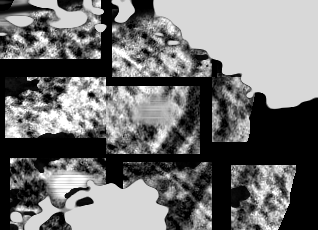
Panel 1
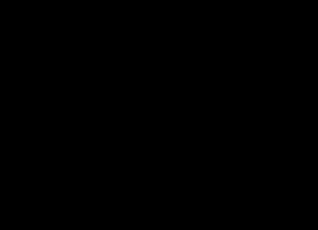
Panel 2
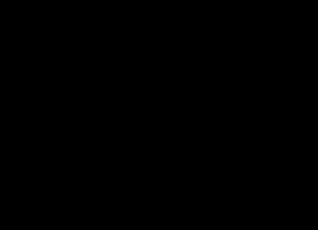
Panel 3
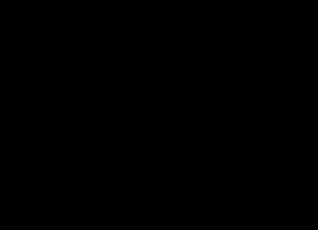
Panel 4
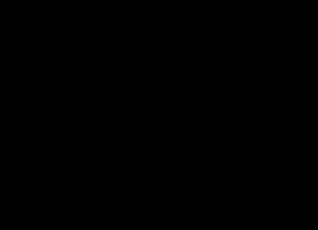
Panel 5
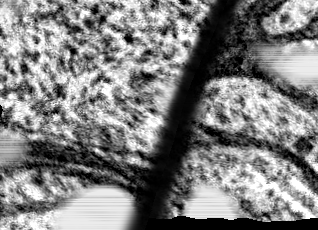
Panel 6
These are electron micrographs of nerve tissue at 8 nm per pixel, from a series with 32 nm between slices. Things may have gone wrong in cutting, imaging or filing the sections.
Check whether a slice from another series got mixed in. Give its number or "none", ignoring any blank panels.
none

